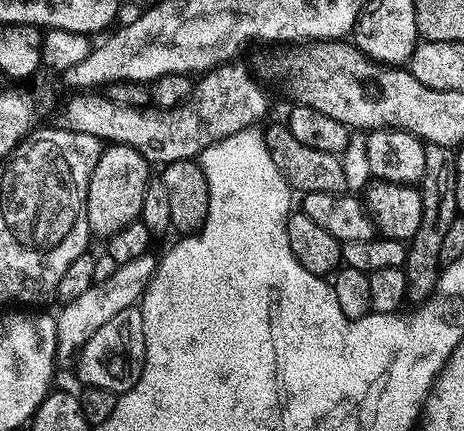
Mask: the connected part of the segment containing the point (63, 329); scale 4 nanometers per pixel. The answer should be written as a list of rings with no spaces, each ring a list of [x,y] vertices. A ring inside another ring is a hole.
[[[146,251],[126,263],[117,265],[114,275],[110,275],[110,279],[92,284],[86,291],[82,291],[82,295],[78,295],[78,299],[67,302],[63,306],[64,310],[55,314],[57,358],[64,359],[68,356],[71,358],[73,354],[84,348],[86,339],[90,339],[94,335],[94,331],[98,331],[98,327],[102,327],[102,323],[110,323],[110,319],[114,319],[114,315],[118,315],[118,311],[133,308],[143,298],[145,286],[143,284],[132,285],[132,269],[144,265],[145,278],[151,279],[156,274],[157,264],[157,254]]]

